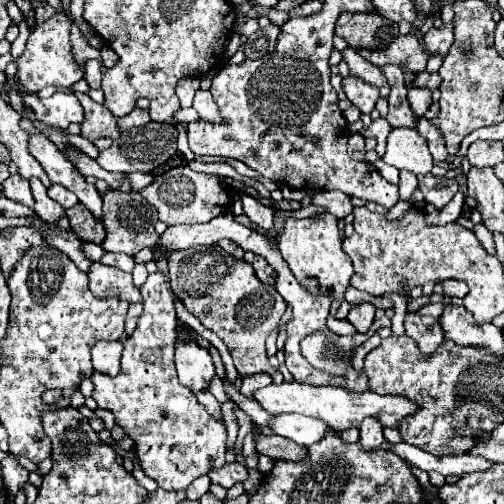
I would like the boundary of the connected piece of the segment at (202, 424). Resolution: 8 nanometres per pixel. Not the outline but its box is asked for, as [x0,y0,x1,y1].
[91,271,227,491]

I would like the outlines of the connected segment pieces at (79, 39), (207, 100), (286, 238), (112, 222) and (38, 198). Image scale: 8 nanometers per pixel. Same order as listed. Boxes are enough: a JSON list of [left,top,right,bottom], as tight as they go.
[[71,25,101,65],[193,89,221,123],[279,215,353,299],[103,189,157,255],[29,179,65,223]]

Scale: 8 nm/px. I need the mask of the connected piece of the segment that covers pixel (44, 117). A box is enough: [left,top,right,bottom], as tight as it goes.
[25,93,83,129]

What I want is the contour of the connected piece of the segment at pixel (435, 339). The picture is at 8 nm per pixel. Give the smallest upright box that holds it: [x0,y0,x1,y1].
[405,313,443,355]

